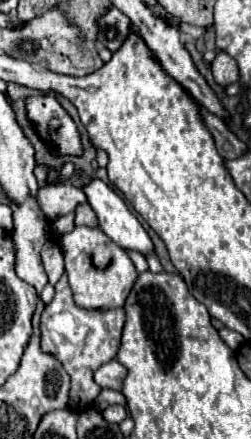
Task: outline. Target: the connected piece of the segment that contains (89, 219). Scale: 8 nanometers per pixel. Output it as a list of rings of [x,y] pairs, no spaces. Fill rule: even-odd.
[[[83,204],[77,208],[77,218],[75,218],[75,224],[85,224],[85,226],[97,226],[97,220],[95,220],[95,212],[91,210],[89,204]]]

